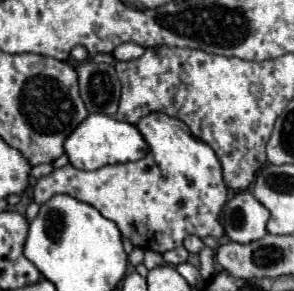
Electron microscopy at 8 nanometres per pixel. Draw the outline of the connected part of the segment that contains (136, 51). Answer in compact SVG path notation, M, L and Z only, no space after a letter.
M128 42L128 44L120 44L120 48L116 48L112 54L116 60L134 60L144 54L144 48L134 42Z

